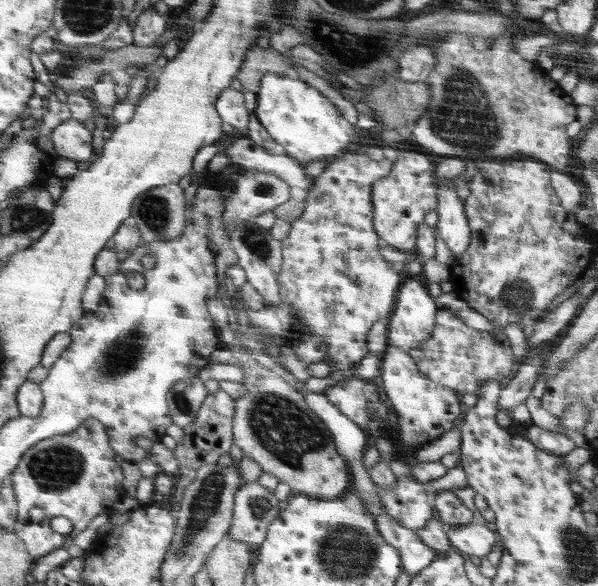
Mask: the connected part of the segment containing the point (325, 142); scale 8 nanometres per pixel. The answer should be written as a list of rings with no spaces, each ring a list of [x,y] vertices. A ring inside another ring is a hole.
[[[268,72],[256,92],[255,115],[262,127],[284,147],[286,154],[307,164],[320,158],[337,156],[352,141],[352,127],[342,113],[314,87],[298,77]]]

